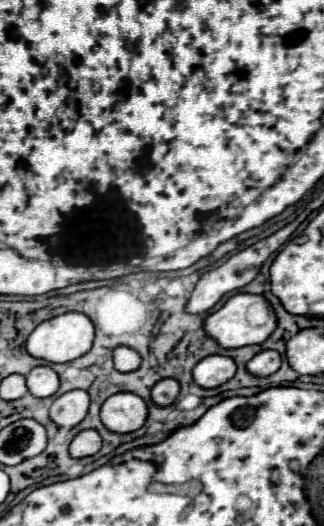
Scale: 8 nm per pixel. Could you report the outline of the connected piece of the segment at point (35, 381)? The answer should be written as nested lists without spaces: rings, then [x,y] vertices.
[[[37,366],[27,376],[27,388],[37,398],[53,396],[59,390],[59,376],[49,366]]]

